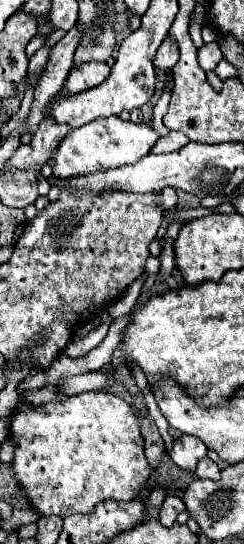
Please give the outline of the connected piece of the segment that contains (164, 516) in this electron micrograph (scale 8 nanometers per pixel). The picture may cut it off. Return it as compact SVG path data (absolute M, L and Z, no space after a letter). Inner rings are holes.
M169 494L169 496L163 500L163 504L161 504L159 522L161 522L163 526L171 528L171 526L173 526L173 522L175 522L175 518L177 518L177 514L179 514L179 512L183 512L183 510L185 510L183 500L181 500L181 498L177 498L177 496L171 496L171 494Z

